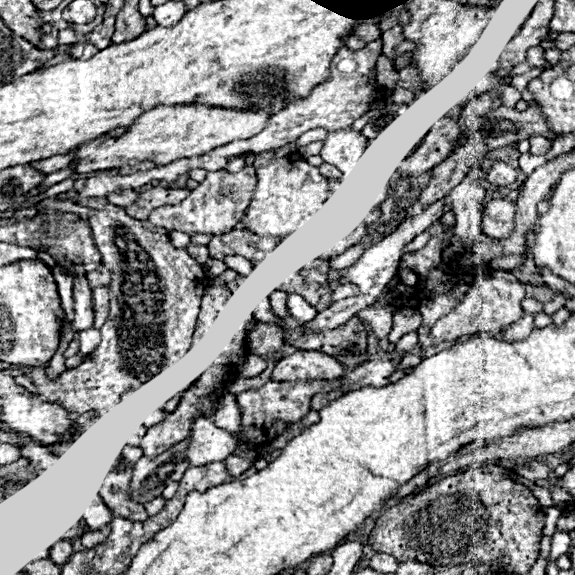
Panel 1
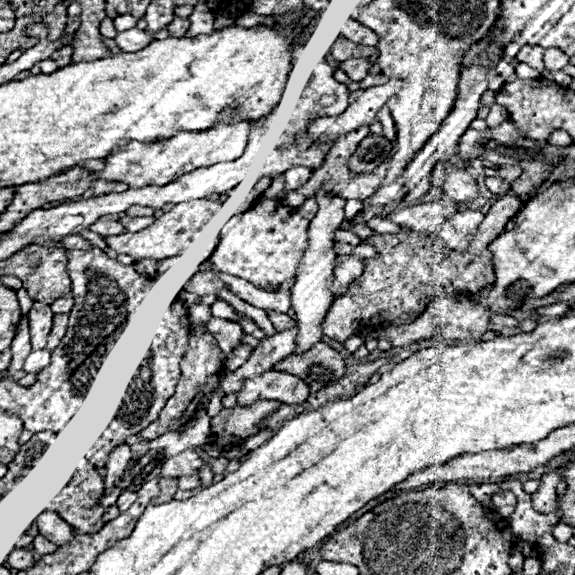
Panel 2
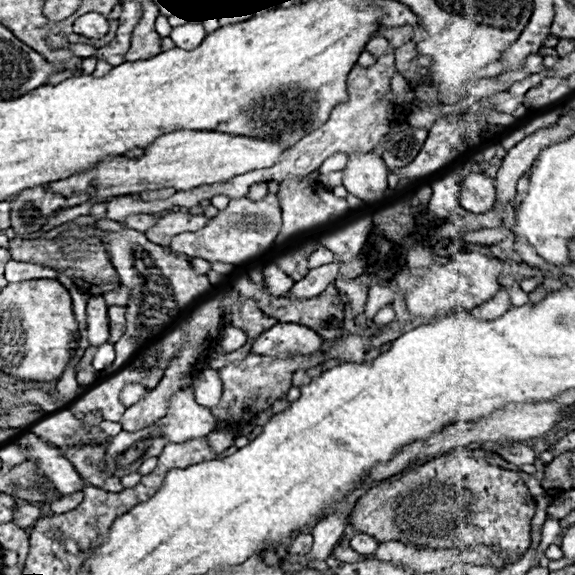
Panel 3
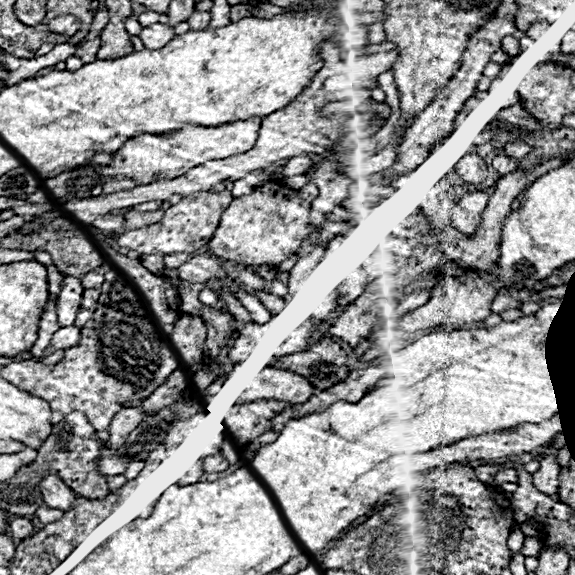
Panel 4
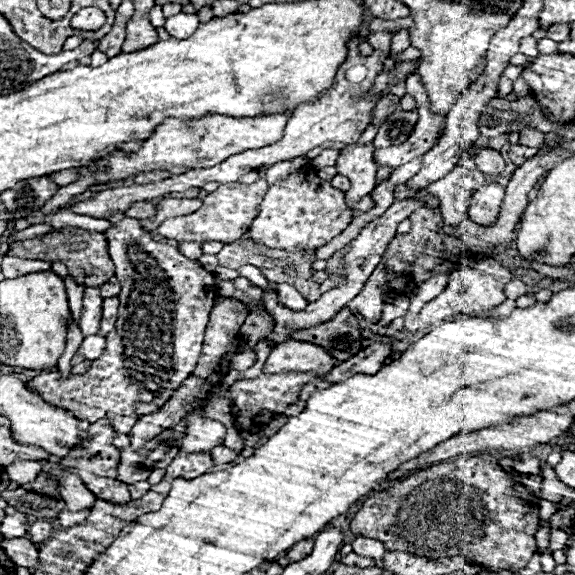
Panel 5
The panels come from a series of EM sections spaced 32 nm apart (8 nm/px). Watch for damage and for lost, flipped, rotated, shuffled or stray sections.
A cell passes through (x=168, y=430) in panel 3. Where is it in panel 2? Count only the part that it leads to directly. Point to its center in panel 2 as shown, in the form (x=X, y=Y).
(x=187, y=464)

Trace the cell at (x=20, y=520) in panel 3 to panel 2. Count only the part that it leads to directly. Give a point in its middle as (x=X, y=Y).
(x=21, y=559)

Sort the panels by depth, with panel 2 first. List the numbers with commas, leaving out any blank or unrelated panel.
2, 4, 5, 1, 3

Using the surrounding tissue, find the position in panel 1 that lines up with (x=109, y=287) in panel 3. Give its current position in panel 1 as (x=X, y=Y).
(x=91, y=266)

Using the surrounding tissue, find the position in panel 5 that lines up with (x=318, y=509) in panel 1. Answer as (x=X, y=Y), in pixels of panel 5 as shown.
(x=301, y=493)

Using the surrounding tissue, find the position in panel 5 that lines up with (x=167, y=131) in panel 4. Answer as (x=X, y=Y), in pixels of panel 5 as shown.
(x=197, y=120)

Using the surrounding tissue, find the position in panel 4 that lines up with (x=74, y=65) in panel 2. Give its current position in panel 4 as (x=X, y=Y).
(x=99, y=62)

